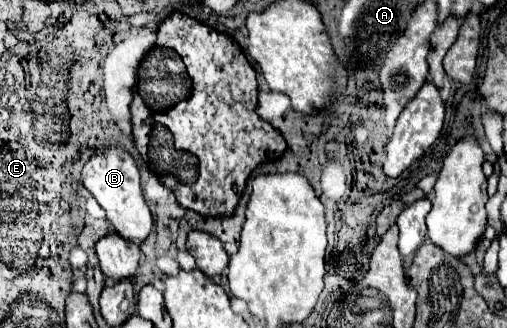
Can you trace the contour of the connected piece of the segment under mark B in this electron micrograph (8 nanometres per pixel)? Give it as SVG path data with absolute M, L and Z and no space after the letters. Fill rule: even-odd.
M108 148L106 156L94 154L82 170L82 184L92 192L96 202L104 208L106 218L124 240L136 242L140 246L148 238L152 230L152 214L140 190L138 166L124 148Z

